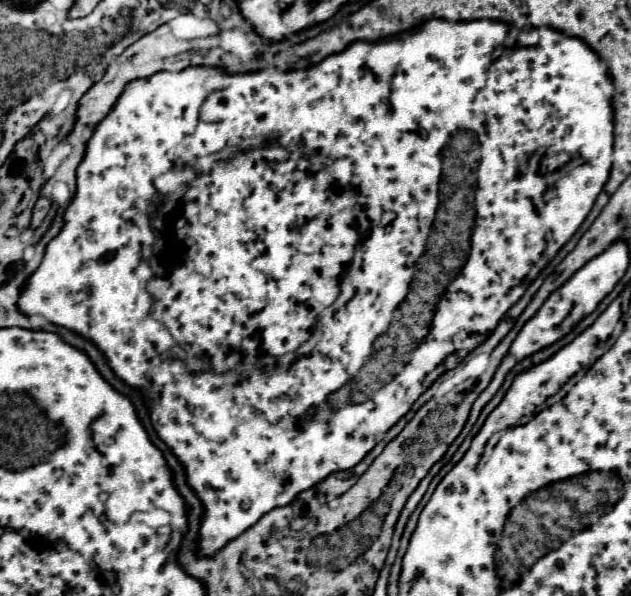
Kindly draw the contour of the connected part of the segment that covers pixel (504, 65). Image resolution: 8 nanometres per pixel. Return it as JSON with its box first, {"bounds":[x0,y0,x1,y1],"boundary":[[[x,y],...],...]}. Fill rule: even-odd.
{"bounds":[17,17,615,557],"boundary":[[[431,17],[431,19],[425,19],[425,21],[421,21],[421,23],[419,23],[419,25],[417,25],[417,27],[413,27],[413,29],[407,29],[407,31],[401,31],[401,33],[397,33],[397,35],[389,35],[389,37],[385,37],[385,39],[384,39],[384,40],[381,40],[381,41],[380,41],[380,42],[379,42],[379,41],[377,41],[377,42],[375,42],[375,43],[371,43],[371,41],[353,41],[353,43],[351,43],[351,45],[349,45],[349,47],[347,47],[347,49],[345,49],[345,51],[341,51],[341,53],[333,53],[333,55],[329,55],[329,57],[325,57],[325,59],[323,59],[323,61],[319,61],[319,63],[315,63],[315,65],[311,65],[311,67],[307,67],[307,69],[291,69],[291,71],[281,71],[281,69],[259,69],[259,71],[251,71],[251,73],[233,73],[233,75],[231,75],[231,73],[225,73],[225,71],[223,71],[223,69],[213,69],[213,67],[193,67],[193,69],[191,69],[191,67],[189,67],[189,69],[183,69],[183,71],[181,71],[181,73],[157,73],[157,75],[153,75],[153,77],[147,77],[147,79],[141,79],[141,81],[131,81],[131,83],[129,83],[129,85],[125,85],[125,89],[123,89],[123,93],[121,93],[121,97],[117,97],[117,101],[115,101],[115,105],[113,105],[113,109],[111,109],[111,111],[109,111],[109,113],[107,113],[107,115],[105,115],[105,119],[103,119],[103,121],[101,121],[101,123],[99,123],[99,125],[97,125],[97,127],[95,127],[95,131],[93,131],[93,135],[91,135],[91,139],[89,139],[89,141],[87,141],[87,149],[85,149],[85,157],[83,157],[83,159],[81,159],[81,163],[79,163],[79,167],[77,167],[77,191],[75,191],[75,197],[73,197],[73,199],[71,199],[71,203],[69,203],[69,207],[67,207],[67,209],[65,209],[65,215],[63,215],[63,227],[61,227],[61,231],[59,231],[59,233],[57,233],[57,237],[53,237],[53,239],[51,239],[51,241],[49,241],[49,245],[47,245],[47,249],[45,249],[45,255],[43,255],[43,261],[41,261],[41,265],[39,265],[39,267],[37,267],[37,269],[35,269],[35,273],[31,273],[31,275],[29,275],[29,279],[27,279],[27,281],[25,281],[25,285],[23,285],[23,289],[21,289],[21,291],[19,291],[19,299],[17,299],[17,309],[19,309],[19,311],[21,311],[21,313],[25,313],[25,315],[27,315],[27,317],[29,317],[29,315],[37,315],[37,313],[39,313],[39,315],[43,315],[43,317],[47,317],[47,319],[49,319],[49,321],[51,321],[51,323],[55,323],[55,325],[61,325],[61,327],[65,327],[65,329],[69,329],[69,331],[73,331],[73,333],[77,333],[77,335],[81,335],[81,337],[85,337],[85,339],[87,339],[87,341],[93,341],[93,345],[97,345],[97,349],[101,349],[101,353],[105,353],[105,357],[107,357],[107,361],[109,361],[109,367],[111,367],[111,369],[113,369],[113,371],[115,371],[115,375],[117,375],[117,377],[119,377],[119,379],[121,379],[121,381],[123,381],[123,383],[127,383],[127,385],[129,385],[129,387],[133,387],[133,388],[135,388],[135,389],[137,389],[137,390],[138,390],[138,389],[139,389],[139,390],[140,390],[140,391],[141,391],[141,392],[142,392],[142,397],[143,397],[143,398],[144,398],[144,400],[145,400],[145,402],[146,402],[146,405],[147,405],[147,407],[148,407],[148,404],[149,404],[149,411],[150,411],[150,418],[151,418],[151,420],[152,420],[152,424],[153,424],[153,426],[154,426],[154,428],[155,428],[155,430],[156,430],[156,432],[157,432],[157,434],[158,434],[158,436],[159,436],[159,437],[160,437],[160,439],[161,439],[161,440],[162,440],[162,441],[163,441],[163,443],[165,443],[165,445],[167,445],[167,447],[169,447],[169,449],[171,449],[171,451],[173,451],[173,453],[175,453],[175,455],[177,455],[177,459],[179,459],[179,461],[181,461],[181,465],[183,465],[183,467],[185,467],[185,477],[187,477],[187,485],[189,485],[189,487],[191,487],[191,489],[193,489],[193,493],[195,493],[195,495],[197,495],[197,497],[199,497],[199,501],[201,501],[201,503],[203,503],[203,507],[205,507],[205,513],[203,513],[203,517],[201,517],[201,523],[199,523],[199,541],[197,541],[197,555],[199,555],[199,557],[213,557],[213,555],[215,555],[215,553],[217,553],[217,551],[221,551],[221,549],[223,549],[223,547],[225,547],[225,545],[227,545],[227,543],[229,543],[229,541],[233,541],[233,539],[235,539],[235,537],[239,537],[239,535],[241,535],[241,533],[243,533],[243,531],[247,531],[247,529],[249,529],[249,527],[251,527],[251,525],[255,525],[255,523],[257,523],[257,521],[259,521],[259,519],[261,519],[261,517],[263,517],[263,515],[265,515],[265,513],[269,513],[269,511],[271,511],[271,509],[275,509],[275,507],[283,507],[283,505],[289,505],[289,503],[291,503],[291,501],[293,501],[293,499],[295,499],[295,497],[297,497],[297,495],[299,495],[299,493],[303,493],[303,491],[307,491],[307,489],[311,489],[311,487],[313,487],[313,485],[319,485],[319,483],[321,483],[321,481],[323,481],[323,479],[327,479],[327,477],[329,477],[329,475],[331,475],[331,473],[337,473],[337,471],[345,471],[345,469],[351,469],[351,467],[355,467],[355,465],[357,465],[357,463],[359,463],[359,461],[361,461],[361,459],[363,459],[363,457],[365,457],[365,455],[367,455],[367,453],[369,453],[369,451],[371,451],[371,449],[373,449],[373,447],[375,447],[375,443],[377,443],[377,435],[379,435],[379,433],[385,433],[385,431],[389,431],[389,429],[391,429],[391,427],[393,427],[393,425],[395,425],[395,423],[397,423],[397,421],[399,421],[399,419],[401,419],[401,417],[403,417],[403,415],[405,415],[405,413],[407,413],[407,411],[409,411],[409,409],[411,409],[411,405],[413,405],[413,403],[415,403],[415,401],[417,401],[417,397],[419,397],[419,395],[421,395],[421,393],[423,393],[423,391],[425,391],[425,389],[427,389],[427,387],[423,387],[423,383],[425,383],[425,379],[427,379],[427,375],[429,375],[429,373],[433,373],[433,371],[435,371],[435,369],[437,369],[437,367],[439,367],[439,365],[441,365],[441,363],[443,363],[443,361],[447,361],[447,357],[451,357],[451,355],[455,355],[455,365],[457,365],[457,363],[459,363],[459,361],[463,361],[463,359],[465,359],[465,357],[467,357],[467,355],[469,355],[469,353],[471,353],[471,351],[473,351],[473,349],[475,349],[475,347],[477,347],[477,345],[479,345],[479,343],[483,343],[483,341],[485,341],[485,337],[489,337],[489,333],[491,333],[491,331],[493,331],[493,329],[495,329],[495,327],[497,327],[497,323],[499,323],[499,321],[501,321],[501,317],[503,317],[503,315],[505,315],[505,313],[507,313],[507,309],[509,309],[509,307],[511,307],[511,305],[515,305],[515,303],[517,303],[517,299],[519,299],[519,297],[521,297],[521,295],[523,295],[523,293],[525,293],[525,287],[527,287],[527,285],[529,285],[529,281],[527,281],[527,275],[529,275],[529,273],[531,273],[531,279],[533,279],[533,277],[535,277],[535,275],[537,275],[537,273],[539,273],[539,271],[541,271],[541,269],[543,269],[543,267],[545,267],[545,265],[547,265],[547,263],[549,263],[549,261],[551,261],[551,259],[553,259],[553,255],[555,255],[555,253],[557,253],[557,251],[559,251],[559,249],[561,249],[561,247],[563,247],[563,245],[565,245],[565,243],[567,243],[567,241],[569,241],[569,239],[571,239],[571,237],[573,237],[573,233],[575,233],[575,231],[577,231],[577,229],[579,229],[579,225],[581,225],[581,223],[583,223],[583,221],[585,221],[585,217],[587,217],[587,215],[589,215],[589,211],[591,211],[591,207],[593,207],[593,203],[595,203],[595,199],[597,199],[597,195],[599,195],[599,193],[601,193],[601,189],[603,189],[603,185],[605,185],[605,181],[607,181],[607,177],[609,177],[609,171],[611,171],[611,155],[613,155],[613,115],[615,115],[615,113],[613,113],[613,103],[611,103],[611,101],[613,101],[613,81],[609,81],[609,77],[611,77],[611,75],[609,75],[609,69],[607,69],[607,65],[605,65],[605,63],[603,63],[603,59],[601,59],[601,57],[599,57],[599,55],[597,55],[597,51],[593,51],[593,49],[589,49],[589,45],[585,45],[585,41],[581,41],[581,39],[579,39],[579,37],[571,37],[571,35],[565,35],[565,33],[561,33],[561,31],[557,31],[557,29],[549,29],[549,27],[541,27],[541,29],[537,29],[537,43],[535,43],[535,45],[523,45],[523,43],[521,43],[521,39],[523,39],[523,37],[525,37],[525,33],[527,33],[527,31],[531,31],[531,29],[517,29],[517,27],[515,27],[515,25],[513,25],[513,23],[507,23],[507,21],[499,21],[499,19],[473,19],[473,21],[451,21],[451,19],[435,19],[435,17]],[[365,66],[366,66],[366,67],[367,67],[367,69],[368,69],[368,70],[369,70],[369,71],[370,71],[370,72],[371,72],[371,73],[373,73],[373,74],[374,74],[374,75],[375,75],[375,77],[376,77],[376,78],[377,78],[377,79],[378,79],[378,80],[380,80],[380,81],[381,81],[381,80],[382,80],[382,81],[383,81],[383,80],[384,80],[384,79],[385,79],[385,97],[383,97],[383,91],[381,91],[381,89],[379,89],[379,87],[377,87],[377,81],[375,81],[375,77],[373,77],[373,75],[371,75],[371,73],[369,73],[369,71],[367,71],[367,69],[365,69]],[[207,116],[209,116],[209,117],[213,117],[213,120],[216,120],[216,119],[217,119],[217,120],[218,120],[218,119],[221,119],[221,121],[219,121],[219,123],[201,123],[201,121],[207,121]],[[457,127],[467,127],[467,129],[473,129],[473,131],[475,131],[475,133],[477,133],[477,137],[479,137],[479,141],[481,141],[481,161],[479,161],[479,169],[477,169],[477,191],[475,191],[475,211],[477,211],[477,213],[479,213],[479,227],[473,227],[473,233],[471,233],[471,249],[469,249],[469,257],[467,257],[467,261],[465,261],[465,265],[463,265],[463,267],[461,267],[461,269],[459,269],[459,273],[457,273],[457,275],[455,275],[455,279],[453,279],[453,281],[451,281],[451,283],[449,283],[449,285],[447,285],[447,289],[445,289],[445,291],[443,291],[443,295],[441,295],[441,303],[439,303],[439,307],[437,307],[437,313],[435,313],[435,317],[433,317],[433,321],[431,321],[431,329],[429,329],[429,333],[427,333],[427,337],[425,337],[425,341],[423,341],[423,343],[421,343],[421,345],[419,345],[419,347],[417,347],[417,349],[415,349],[415,353],[413,353],[413,357],[411,357],[411,361],[409,361],[409,365],[405,365],[405,369],[403,369],[403,381],[391,381],[391,383],[387,383],[387,385],[383,385],[383,387],[381,387],[381,389],[379,389],[379,391],[377,391],[377,393],[375,393],[375,395],[373,395],[373,397],[371,397],[371,399],[369,399],[369,401],[367,401],[367,402],[365,402],[365,403],[361,403],[361,405],[355,405],[355,407],[359,407],[359,411],[337,411],[337,413],[335,413],[335,415],[333,415],[333,417],[331,417],[331,419],[329,419],[329,421],[323,421],[323,423],[321,423],[321,421],[313,421],[313,423],[311,423],[311,425],[309,425],[309,427],[305,427],[305,429],[303,429],[303,427],[299,427],[299,421],[301,421],[301,417],[303,417],[303,415],[305,415],[305,411],[307,411],[307,409],[309,409],[309,407],[315,407],[315,405],[317,405],[317,403],[323,403],[323,401],[325,401],[325,399],[327,399],[327,397],[329,397],[329,395],[331,395],[331,393],[333,393],[333,391],[337,391],[337,389],[339,389],[339,387],[343,387],[343,385],[345,385],[345,384],[346,384],[346,383],[347,383],[347,382],[348,382],[348,381],[349,381],[349,379],[353,379],[353,377],[355,377],[355,375],[357,375],[357,373],[359,373],[359,369],[361,369],[361,367],[363,367],[363,365],[365,365],[365,359],[367,359],[367,357],[369,357],[369,355],[371,355],[371,345],[373,345],[373,341],[375,341],[375,339],[377,339],[377,335],[381,335],[381,333],[383,333],[383,331],[387,331],[387,327],[389,327],[389,323],[391,323],[391,313],[393,313],[393,311],[395,311],[395,309],[397,309],[397,305],[399,305],[399,303],[401,303],[401,301],[403,301],[403,299],[405,299],[405,295],[407,295],[407,291],[409,291],[409,285],[411,285],[411,279],[413,279],[413,275],[415,275],[415,263],[417,263],[417,259],[419,259],[419,255],[421,255],[421,253],[423,253],[423,251],[425,251],[425,245],[427,245],[427,237],[429,237],[429,233],[431,233],[431,225],[433,225],[433,217],[435,217],[435,213],[437,213],[437,205],[439,205],[439,151],[441,151],[441,145],[443,145],[443,143],[445,143],[445,141],[447,141],[447,137],[449,137],[449,133],[451,133],[451,131],[453,131],[453,129],[457,129]],[[225,145],[241,145],[241,147],[259,147],[259,145],[263,145],[263,147],[259,147],[259,149],[243,149],[243,151],[239,151],[239,150],[240,150],[240,149],[238,149],[238,148],[237,148],[237,147],[233,147],[233,146],[230,146],[230,154],[229,154],[229,155],[222,155],[222,157],[221,157],[221,155],[217,155],[217,154],[211,154],[211,155],[208,155],[208,156],[205,156],[205,157],[202,157],[202,158],[200,158],[200,159],[199,159],[199,160],[198,160],[198,162],[197,162],[197,163],[196,163],[196,169],[187,169],[187,171],[185,171],[185,170],[186,170],[186,169],[181,169],[181,170],[180,170],[180,169],[171,169],[171,167],[181,167],[181,165],[191,165],[191,163],[195,163],[195,161],[197,161],[197,157],[201,157],[201,155],[205,155],[205,153],[215,153],[215,151],[219,151],[219,149],[221,149],[221,147],[225,147]],[[541,147],[545,147],[545,153],[543,153],[543,157],[541,157],[541,159],[539,159],[539,167],[537,167],[537,173],[539,173],[539,175],[551,175],[551,173],[555,173],[555,171],[561,171],[561,169],[563,169],[563,167],[565,167],[565,165],[569,165],[569,163],[571,163],[571,165],[577,165],[577,163],[579,163],[579,165],[577,165],[577,167],[571,167],[571,169],[569,169],[569,171],[567,171],[567,175],[563,175],[563,177],[559,177],[559,179],[557,179],[557,181],[555,181],[555,185],[551,185],[551,187],[549,187],[549,185],[547,185],[547,183],[545,183],[545,185],[537,185],[537,187],[535,187],[535,183],[533,183],[533,181],[537,181],[537,183],[541,183],[541,181],[539,181],[539,179],[533,179],[533,175],[531,175],[531,171],[529,171],[529,159],[531,159],[531,157],[533,157],[533,155],[535,155],[535,153],[537,153],[537,151],[539,151],[539,149],[541,149]],[[319,163],[323,163],[323,165],[331,165],[331,177],[329,177],[329,175],[327,175],[327,171],[325,171],[325,167],[323,167],[323,165],[319,165]],[[153,179],[156,179],[156,180],[155,180],[155,182],[154,182],[154,185],[155,185],[155,187],[156,187],[156,188],[157,188],[157,190],[158,190],[158,191],[160,191],[160,192],[161,192],[161,193],[176,193],[176,189],[177,189],[177,188],[178,188],[178,185],[184,185],[184,184],[187,184],[187,183],[188,183],[188,189],[187,189],[187,192],[186,192],[186,193],[185,193],[185,195],[183,195],[183,199],[181,199],[181,201],[169,201],[169,199],[167,199],[167,197],[165,197],[165,195],[163,195],[163,198],[162,198],[162,195],[161,195],[161,194],[160,194],[160,193],[157,193],[157,191],[155,191],[155,187],[153,187]],[[313,181],[329,181],[329,185],[327,185],[327,187],[325,187],[325,193],[323,193],[323,195],[321,195],[321,197],[319,197],[319,201],[317,201],[317,203],[313,203]],[[357,203],[361,203],[361,209],[363,209],[363,213],[365,213],[365,215],[367,215],[367,217],[369,217],[369,219],[371,219],[371,225],[373,225],[373,227],[371,227],[371,235],[369,235],[369,237],[367,237],[367,239],[365,239],[365,241],[362,241],[362,240],[361,240],[361,241],[359,241],[359,231],[357,231],[357,215],[359,215],[359,207],[357,207]],[[136,210],[139,210],[139,211],[144,211],[144,212],[145,212],[145,213],[146,213],[146,215],[147,215],[147,218],[146,218],[146,220],[140,220],[140,216],[135,216],[135,211],[136,211]],[[385,211],[391,211],[391,213],[395,213],[395,219],[393,219],[393,221],[391,221],[391,223],[387,223],[387,225],[383,225],[383,227],[381,227],[381,215],[383,215],[383,213],[385,213]],[[143,231],[155,231],[155,233],[157,233],[157,235],[159,235],[159,237],[161,237],[161,239],[165,239],[165,241],[169,241],[169,247],[163,247],[163,249],[161,249],[161,253],[159,253],[159,265],[161,265],[161,269],[163,269],[163,275],[157,275],[157,273],[156,273],[156,271],[155,271],[155,270],[154,270],[154,269],[153,269],[153,268],[152,268],[152,267],[151,267],[151,266],[152,266],[152,265],[148,265],[148,264],[147,264],[147,263],[146,263],[146,261],[144,261],[144,259],[143,259],[143,257],[142,257],[142,247],[141,247],[141,245],[142,245],[142,243],[144,243],[144,245],[149,245],[149,249],[158,249],[158,250],[159,250],[159,248],[158,248],[158,247],[157,247],[157,245],[156,245],[156,243],[155,243],[155,242],[154,242],[154,243],[153,243],[153,242],[152,242],[152,240],[151,240],[151,239],[146,239],[146,240],[145,240],[145,239],[143,239],[143,238],[144,238],[144,235],[145,235],[145,234],[148,234],[148,233],[145,233],[145,232],[143,232]],[[340,294],[349,294],[349,299],[348,299],[348,301],[347,301],[347,305],[345,305],[345,307],[341,307],[341,311],[337,311],[337,313],[335,313],[335,317],[333,317],[333,321],[331,321],[331,323],[329,323],[329,327],[327,327],[327,331],[325,331],[325,335],[323,335],[323,339],[321,339],[321,343],[319,343],[319,345],[317,345],[317,349],[315,349],[315,351],[313,351],[313,353],[315,353],[315,355],[311,355],[311,357],[305,357],[305,359],[299,359],[299,361],[295,361],[295,363],[293,363],[293,365],[291,365],[291,367],[289,367],[289,371],[285,371],[285,373],[279,373],[279,375],[271,375],[271,373],[269,373],[269,371],[267,371],[267,369],[255,369],[255,371],[249,371],[249,373],[245,373],[245,379],[243,379],[243,381],[241,381],[241,383],[239,383],[239,385],[235,385],[235,387],[225,387],[225,389],[213,389],[213,376],[217,376],[217,375],[223,375],[223,373],[227,373],[227,371],[233,371],[233,369],[235,369],[235,367],[237,367],[237,365],[241,365],[241,363],[249,363],[249,365],[255,365],[255,363],[259,363],[259,359],[261,359],[261,357],[263,357],[263,355],[271,355],[271,357],[281,357],[281,355],[285,355],[285,353],[295,353],[295,351],[297,351],[297,349],[299,349],[299,347],[301,347],[301,343],[305,343],[305,341],[307,341],[307,339],[309,339],[309,333],[311,333],[311,327],[313,327],[313,325],[315,325],[315,321],[317,321],[317,317],[319,317],[319,315],[321,315],[321,313],[323,313],[323,309],[325,309],[325,307],[329,307],[329,305],[331,305],[331,303],[333,303],[333,301],[335,301],[335,299],[337,299],[337,295],[340,295]],[[180,347],[183,347],[183,349],[185,349],[185,351],[187,351],[187,353],[189,353],[189,355],[193,355],[193,357],[194,357],[194,358],[191,358],[191,361],[189,361],[189,360],[188,360],[188,361],[187,361],[187,360],[186,360],[186,359],[179,359],[179,356],[174,356],[174,355],[175,355],[175,354],[176,354],[176,355],[179,355],[179,350],[178,350],[178,349],[179,349],[179,348],[180,348]]]}

